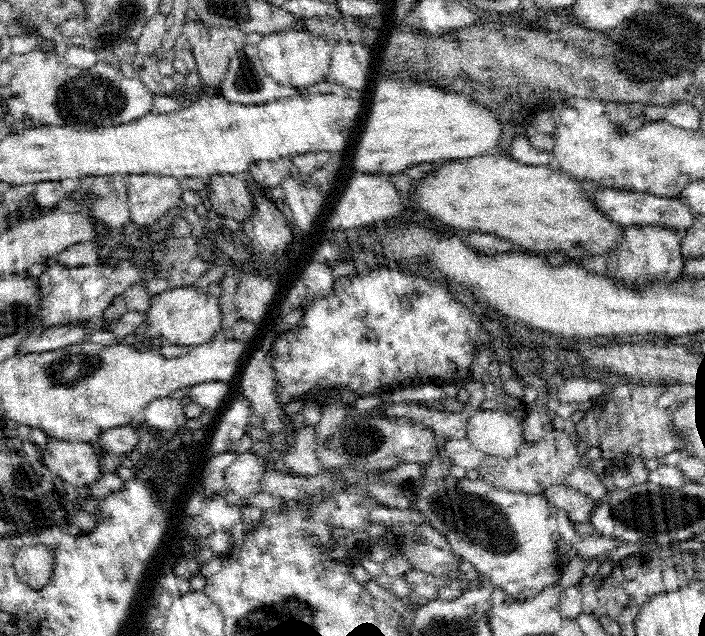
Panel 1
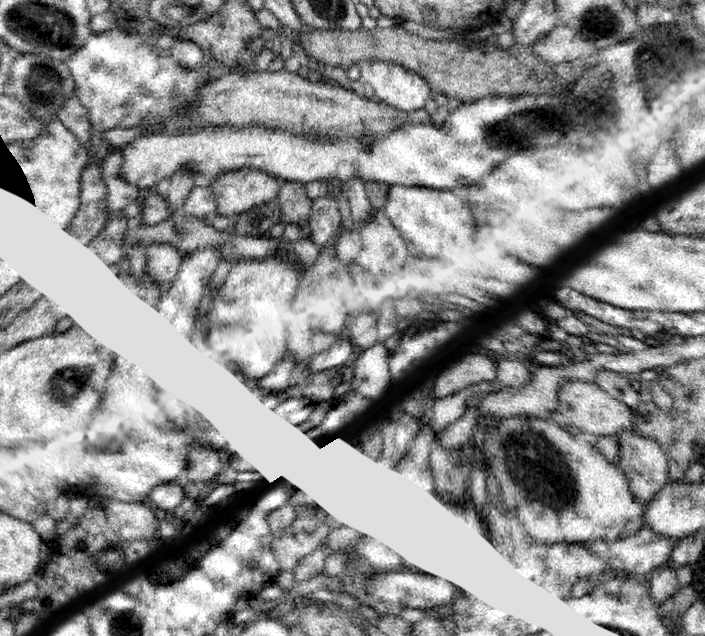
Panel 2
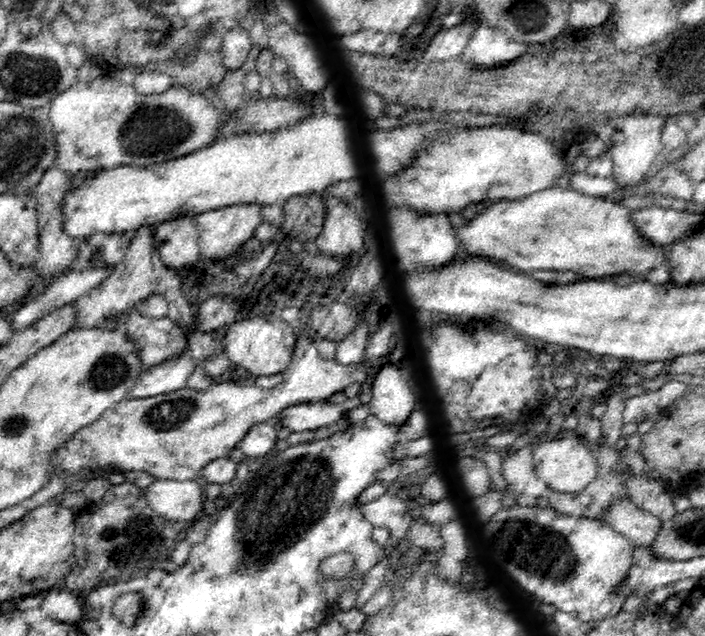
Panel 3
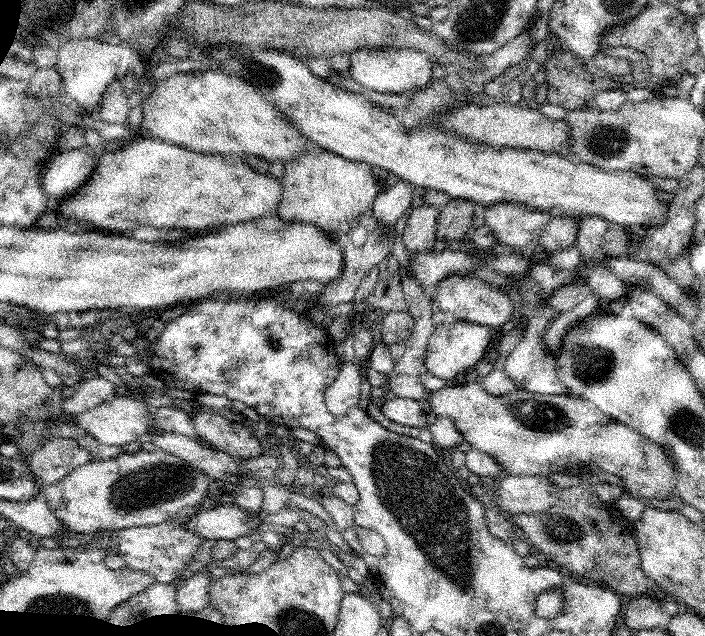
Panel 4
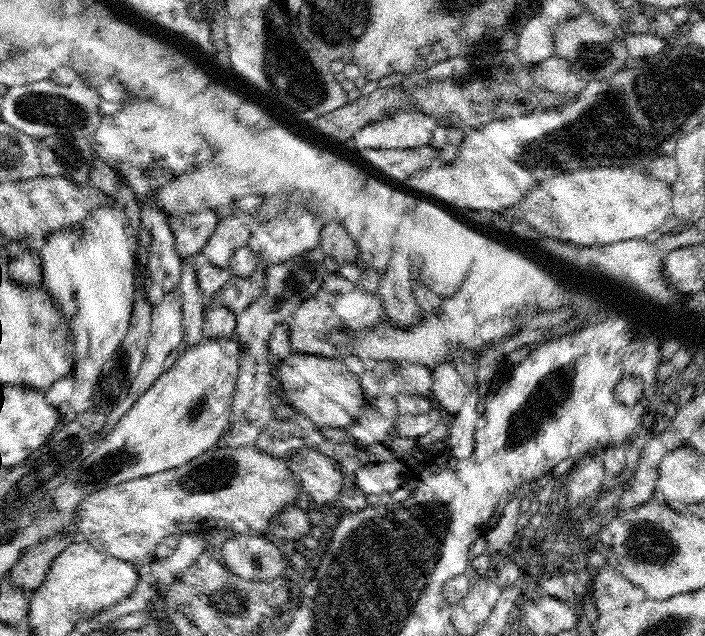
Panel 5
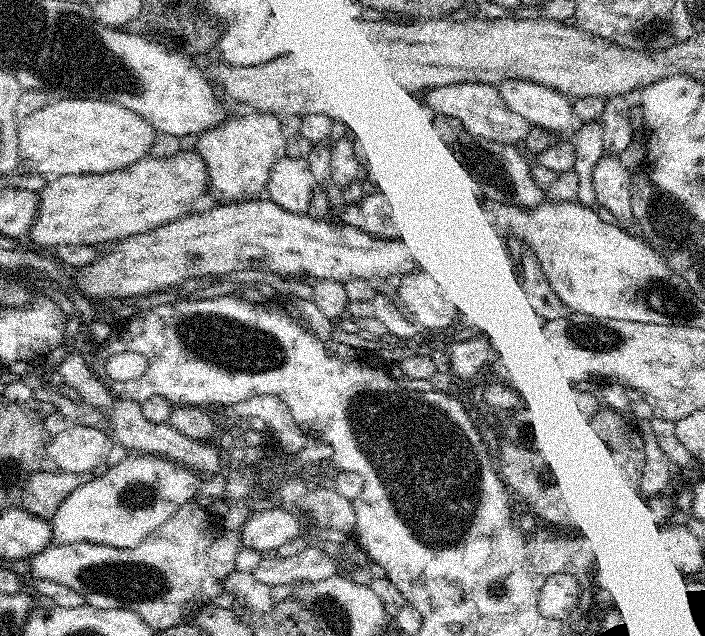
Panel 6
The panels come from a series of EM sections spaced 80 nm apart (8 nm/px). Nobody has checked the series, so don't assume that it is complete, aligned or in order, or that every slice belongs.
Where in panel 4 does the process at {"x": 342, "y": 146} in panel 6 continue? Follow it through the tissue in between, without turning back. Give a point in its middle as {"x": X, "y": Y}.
{"x": 419, "y": 232}

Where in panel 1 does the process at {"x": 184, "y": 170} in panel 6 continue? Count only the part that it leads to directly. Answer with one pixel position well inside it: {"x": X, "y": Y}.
{"x": 537, "y": 206}

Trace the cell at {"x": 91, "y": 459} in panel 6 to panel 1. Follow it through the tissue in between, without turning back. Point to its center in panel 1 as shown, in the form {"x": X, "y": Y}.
{"x": 498, "y": 435}

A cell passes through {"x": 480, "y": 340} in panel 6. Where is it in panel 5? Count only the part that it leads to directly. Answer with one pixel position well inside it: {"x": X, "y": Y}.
{"x": 319, "y": 474}

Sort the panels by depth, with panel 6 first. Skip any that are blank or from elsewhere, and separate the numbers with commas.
6, 5, 2, 4, 3, 1

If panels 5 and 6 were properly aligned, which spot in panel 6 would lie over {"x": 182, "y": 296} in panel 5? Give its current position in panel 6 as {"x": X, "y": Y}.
{"x": 597, "y": 168}

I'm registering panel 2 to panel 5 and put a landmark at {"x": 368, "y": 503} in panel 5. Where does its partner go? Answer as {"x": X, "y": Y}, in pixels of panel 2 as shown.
{"x": 232, "y": 477}

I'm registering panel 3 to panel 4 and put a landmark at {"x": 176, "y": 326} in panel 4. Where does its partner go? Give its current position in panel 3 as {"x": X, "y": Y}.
{"x": 527, "y": 362}

